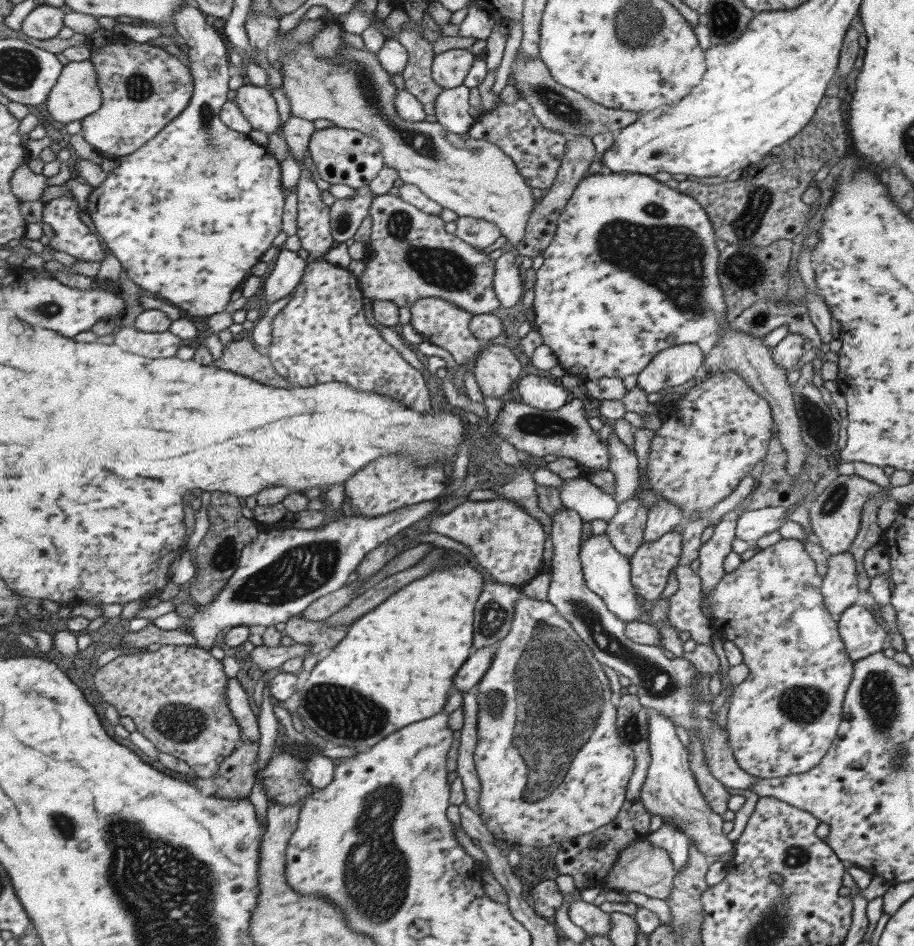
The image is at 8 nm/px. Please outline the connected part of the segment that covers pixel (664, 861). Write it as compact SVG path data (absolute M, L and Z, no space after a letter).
M647 837L635 839L615 860L604 878L604 887L626 892L640 892L649 898L658 898L665 901L672 887L675 876L674 866L667 852L655 848L647 842Z

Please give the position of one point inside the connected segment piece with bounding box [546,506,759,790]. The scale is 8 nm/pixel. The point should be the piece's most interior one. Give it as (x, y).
(665, 685)

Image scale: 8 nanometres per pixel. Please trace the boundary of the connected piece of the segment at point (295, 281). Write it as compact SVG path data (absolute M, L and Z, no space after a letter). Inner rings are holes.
M283 250L269 277L263 282L266 303L271 306L294 293L307 272L306 268L305 258L301 258L297 252Z

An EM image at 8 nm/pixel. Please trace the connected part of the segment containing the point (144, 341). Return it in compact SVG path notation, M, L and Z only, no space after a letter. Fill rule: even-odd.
M133 327L122 328L114 342L125 351L143 355L148 359L169 358L177 354L183 339L173 332L143 332Z

